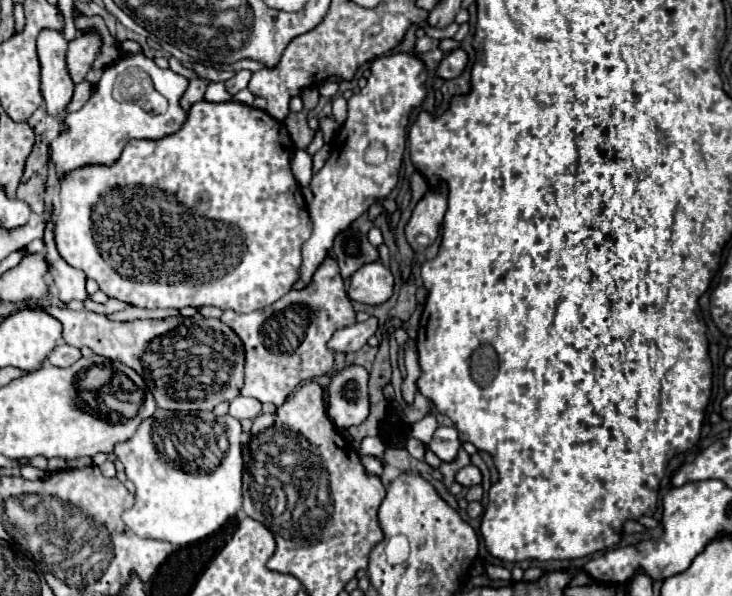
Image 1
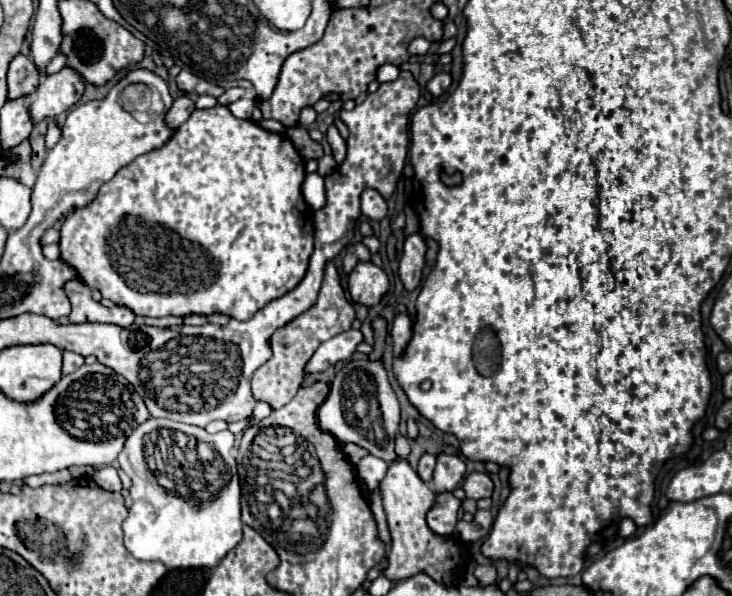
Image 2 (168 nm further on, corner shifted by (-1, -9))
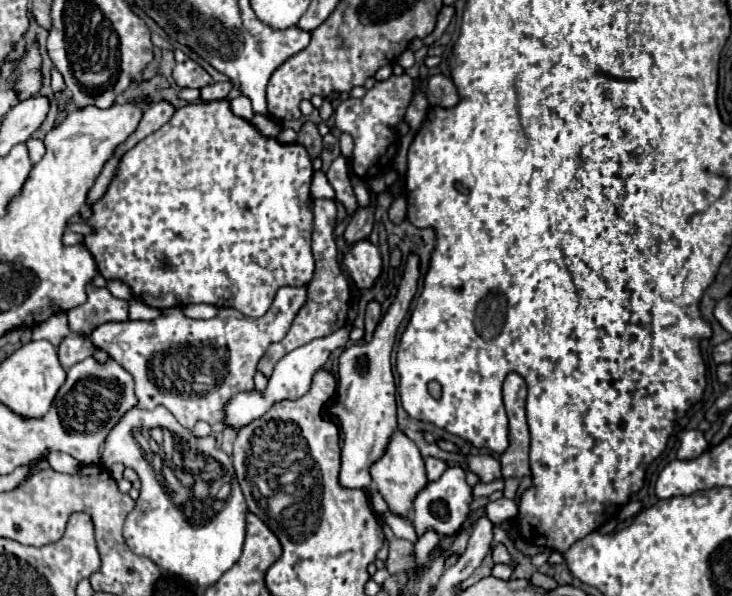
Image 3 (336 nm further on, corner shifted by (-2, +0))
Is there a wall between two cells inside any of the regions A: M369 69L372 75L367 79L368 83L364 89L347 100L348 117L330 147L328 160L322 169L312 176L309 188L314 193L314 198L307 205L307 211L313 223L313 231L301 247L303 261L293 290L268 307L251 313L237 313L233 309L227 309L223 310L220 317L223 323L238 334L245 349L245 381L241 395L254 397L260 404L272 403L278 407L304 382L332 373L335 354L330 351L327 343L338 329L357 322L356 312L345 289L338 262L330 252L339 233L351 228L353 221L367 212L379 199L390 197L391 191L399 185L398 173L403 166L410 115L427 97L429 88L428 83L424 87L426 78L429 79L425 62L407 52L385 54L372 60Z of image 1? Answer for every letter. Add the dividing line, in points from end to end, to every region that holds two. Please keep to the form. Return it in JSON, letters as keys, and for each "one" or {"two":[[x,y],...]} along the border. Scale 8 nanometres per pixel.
{"A":{"two":[[329,255],[317,266],[317,269],[311,276],[311,280],[305,286],[293,290]]}}

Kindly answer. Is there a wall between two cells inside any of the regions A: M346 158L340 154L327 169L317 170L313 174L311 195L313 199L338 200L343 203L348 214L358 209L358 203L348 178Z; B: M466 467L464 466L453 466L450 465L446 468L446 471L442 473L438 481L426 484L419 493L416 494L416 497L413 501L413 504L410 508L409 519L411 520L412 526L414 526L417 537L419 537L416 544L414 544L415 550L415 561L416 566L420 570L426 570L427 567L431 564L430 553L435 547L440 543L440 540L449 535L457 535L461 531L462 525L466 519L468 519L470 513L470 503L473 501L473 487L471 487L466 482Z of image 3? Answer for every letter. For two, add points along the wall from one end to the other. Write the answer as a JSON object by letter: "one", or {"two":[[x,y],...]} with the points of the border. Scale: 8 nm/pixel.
{"A":{"two":[[326,169],[325,175],[334,191],[335,199]]},"B":{"two":[[443,536],[436,532],[427,531],[419,537]]}}

